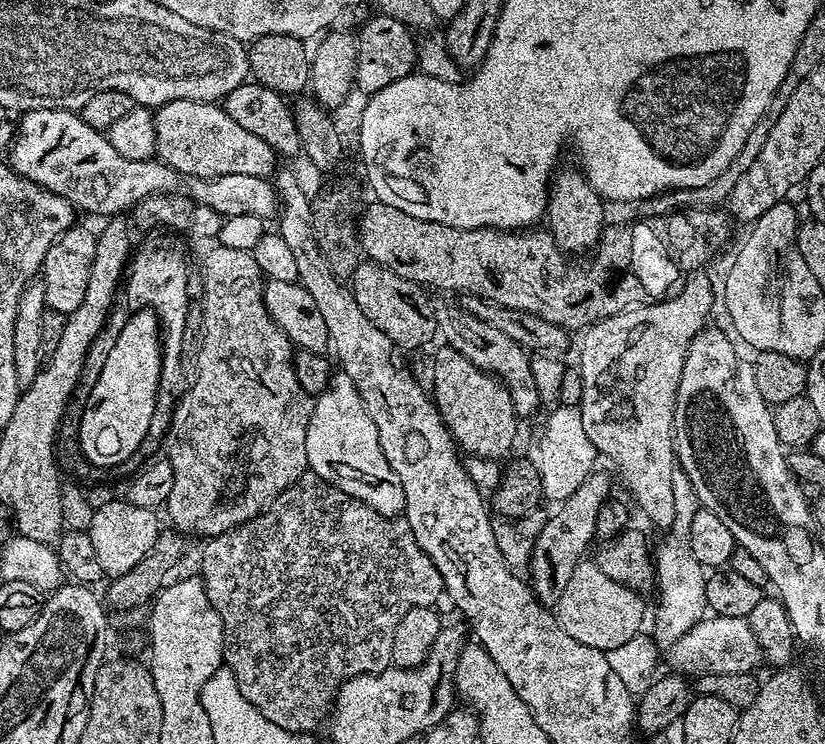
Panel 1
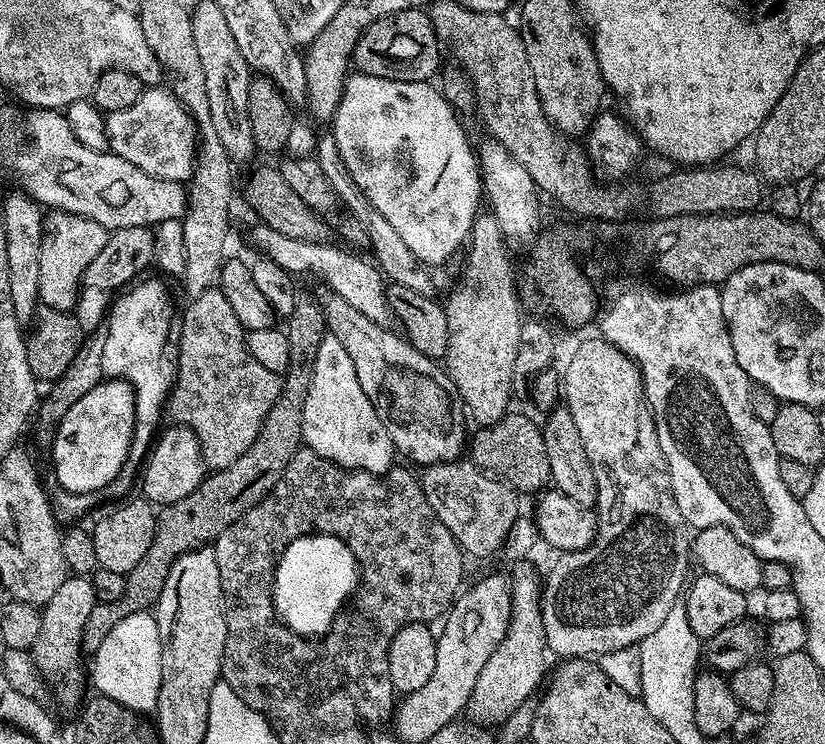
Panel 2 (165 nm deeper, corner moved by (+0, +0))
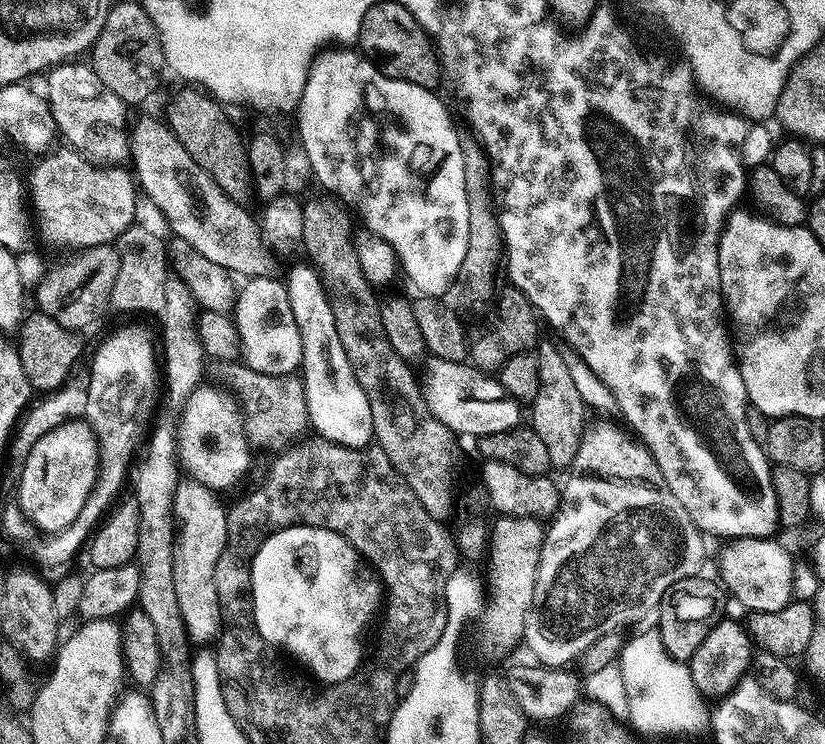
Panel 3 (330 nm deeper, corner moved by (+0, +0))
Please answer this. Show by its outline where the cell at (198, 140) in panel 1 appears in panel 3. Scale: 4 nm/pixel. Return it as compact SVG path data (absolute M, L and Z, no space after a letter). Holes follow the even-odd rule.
M65 62L47 73L46 99L52 107L59 131L69 145L80 155L101 166L119 165L120 156L130 152L130 136L124 132L126 105L104 83L87 63Z

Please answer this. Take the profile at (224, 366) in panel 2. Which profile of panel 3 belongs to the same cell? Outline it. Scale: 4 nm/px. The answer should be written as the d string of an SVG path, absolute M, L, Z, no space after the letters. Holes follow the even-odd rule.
M228 362L223 367L224 380L232 387L231 395L238 401L244 421L244 434L253 449L276 444L279 440L292 442L303 437L307 433L304 431L309 431L308 403L304 393L304 382L299 375L262 374L243 362Z

